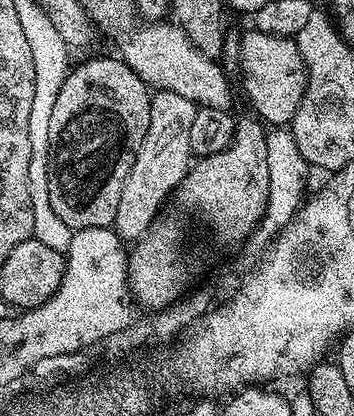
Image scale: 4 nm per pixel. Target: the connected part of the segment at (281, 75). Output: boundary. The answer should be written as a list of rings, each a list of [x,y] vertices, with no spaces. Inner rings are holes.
[[[252,29],[246,31],[246,35],[240,36],[239,68],[241,67],[241,83],[245,86],[245,95],[254,107],[252,110],[256,118],[266,124],[274,123],[277,127],[283,126],[284,123],[285,126],[292,124],[295,109],[299,109],[299,101],[303,101],[307,74],[305,62],[297,48],[297,40],[271,37],[267,33]]]

